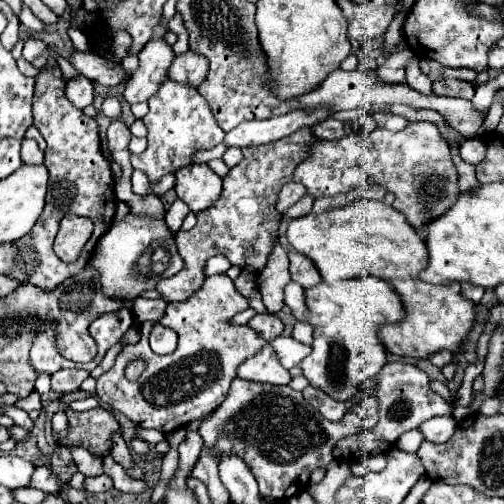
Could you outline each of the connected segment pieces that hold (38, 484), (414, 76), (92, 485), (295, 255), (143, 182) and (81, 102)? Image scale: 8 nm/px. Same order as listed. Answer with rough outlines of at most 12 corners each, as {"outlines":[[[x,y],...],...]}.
{"outlines":[[[49,466],[33,472],[29,488],[61,492],[61,480]],[[419,56],[407,64],[407,84],[431,96],[431,80],[419,70]],[[107,474],[85,478],[87,492],[107,492],[113,480]],[[299,252],[289,254],[291,280],[303,288],[321,282],[319,270]],[[133,170],[133,192],[147,194],[149,178],[141,170]],[[83,74],[67,82],[65,96],[83,110],[93,102],[93,82]]]}

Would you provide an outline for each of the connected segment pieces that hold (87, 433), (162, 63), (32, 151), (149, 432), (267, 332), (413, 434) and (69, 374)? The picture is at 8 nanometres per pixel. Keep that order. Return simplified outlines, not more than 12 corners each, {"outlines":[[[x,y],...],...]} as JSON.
{"outlines":[[[105,408],[65,410],[71,436],[65,446],[85,446],[107,456],[119,422]],[[149,40],[141,64],[125,86],[131,104],[149,100],[169,78],[175,54]],[[21,140],[21,158],[25,164],[41,164],[43,152],[35,140]],[[137,429],[140,439],[149,444],[167,441],[165,435],[154,429]],[[257,314],[249,320],[265,340],[283,332],[277,314]],[[409,430],[399,438],[399,448],[415,452],[423,442],[421,430]],[[59,370],[51,376],[51,390],[67,394],[79,390],[87,370]]]}

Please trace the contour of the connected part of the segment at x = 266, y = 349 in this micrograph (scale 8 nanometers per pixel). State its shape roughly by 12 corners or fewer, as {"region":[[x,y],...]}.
{"region":[[263,346],[237,368],[237,378],[289,384],[289,372]]}

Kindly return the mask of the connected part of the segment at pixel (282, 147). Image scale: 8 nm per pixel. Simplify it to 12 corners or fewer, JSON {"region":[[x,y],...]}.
{"region":[[305,126],[243,148],[215,206],[175,244],[185,270],[159,281],[183,301],[225,254],[261,274],[279,238],[281,186],[319,138]]}

